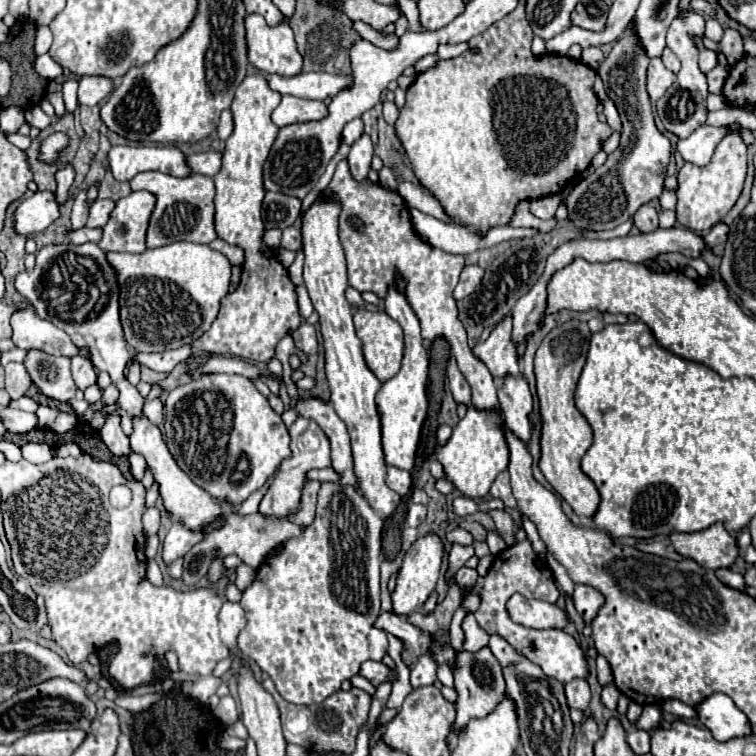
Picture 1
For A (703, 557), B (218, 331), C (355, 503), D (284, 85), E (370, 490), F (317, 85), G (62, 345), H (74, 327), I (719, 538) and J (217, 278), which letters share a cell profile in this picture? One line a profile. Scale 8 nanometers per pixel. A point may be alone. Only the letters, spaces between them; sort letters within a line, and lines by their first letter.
A I
B
C
D F
E
G
H
J

